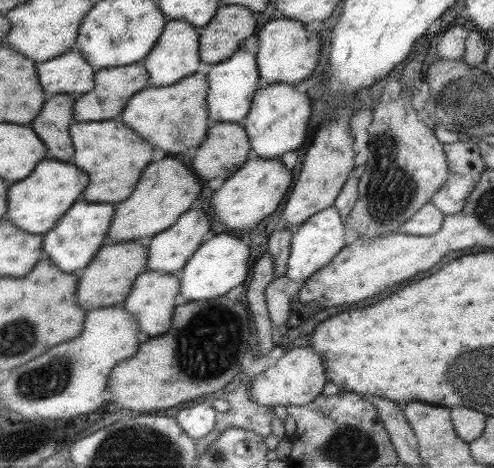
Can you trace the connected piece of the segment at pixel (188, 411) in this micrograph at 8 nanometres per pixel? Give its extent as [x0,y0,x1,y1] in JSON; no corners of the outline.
[175,400,219,442]

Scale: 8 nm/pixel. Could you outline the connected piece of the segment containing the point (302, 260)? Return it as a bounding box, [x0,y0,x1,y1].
[285,205,346,282]

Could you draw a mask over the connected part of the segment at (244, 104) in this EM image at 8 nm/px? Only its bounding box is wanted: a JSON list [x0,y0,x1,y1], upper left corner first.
[207,50,263,124]

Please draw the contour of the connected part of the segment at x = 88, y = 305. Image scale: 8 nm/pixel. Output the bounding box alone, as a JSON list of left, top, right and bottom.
[77,241,148,311]

